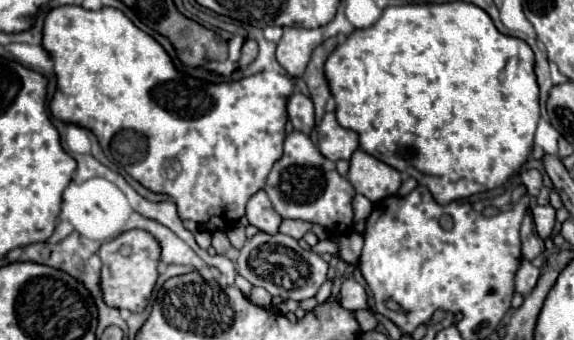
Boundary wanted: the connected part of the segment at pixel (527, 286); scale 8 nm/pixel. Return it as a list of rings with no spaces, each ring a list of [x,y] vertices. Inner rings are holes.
[[[523,261],[517,275],[515,275],[515,291],[521,295],[529,295],[539,279],[539,269],[533,267],[529,261]]]

